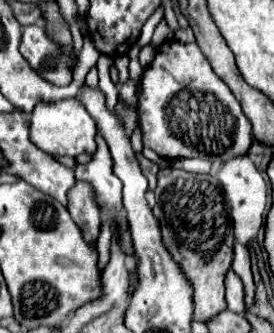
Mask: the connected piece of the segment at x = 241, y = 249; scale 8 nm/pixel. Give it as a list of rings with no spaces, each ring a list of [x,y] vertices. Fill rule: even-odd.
[[[236,243],[234,245],[234,263],[232,263],[232,271],[242,279],[244,283],[244,309],[248,311],[254,305],[254,295],[256,295],[256,287],[252,281],[252,271],[250,271],[250,253],[244,245]]]

